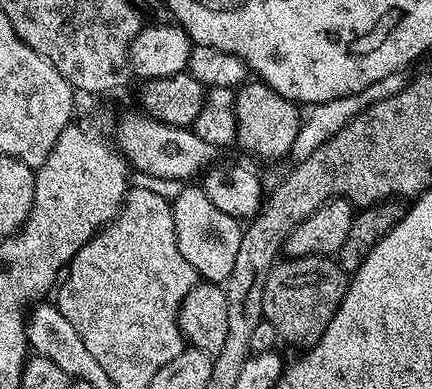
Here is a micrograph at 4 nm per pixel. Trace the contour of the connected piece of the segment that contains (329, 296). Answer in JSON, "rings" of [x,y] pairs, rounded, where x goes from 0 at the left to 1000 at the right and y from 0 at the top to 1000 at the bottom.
{"rings":[[[752,658],[648,666],[613,717],[609,820],[641,848],[657,887],[685,884],[692,900],[715,897],[738,877],[743,859],[752,859],[762,828],[771,828],[806,728],[806,702],[773,666]]]}

